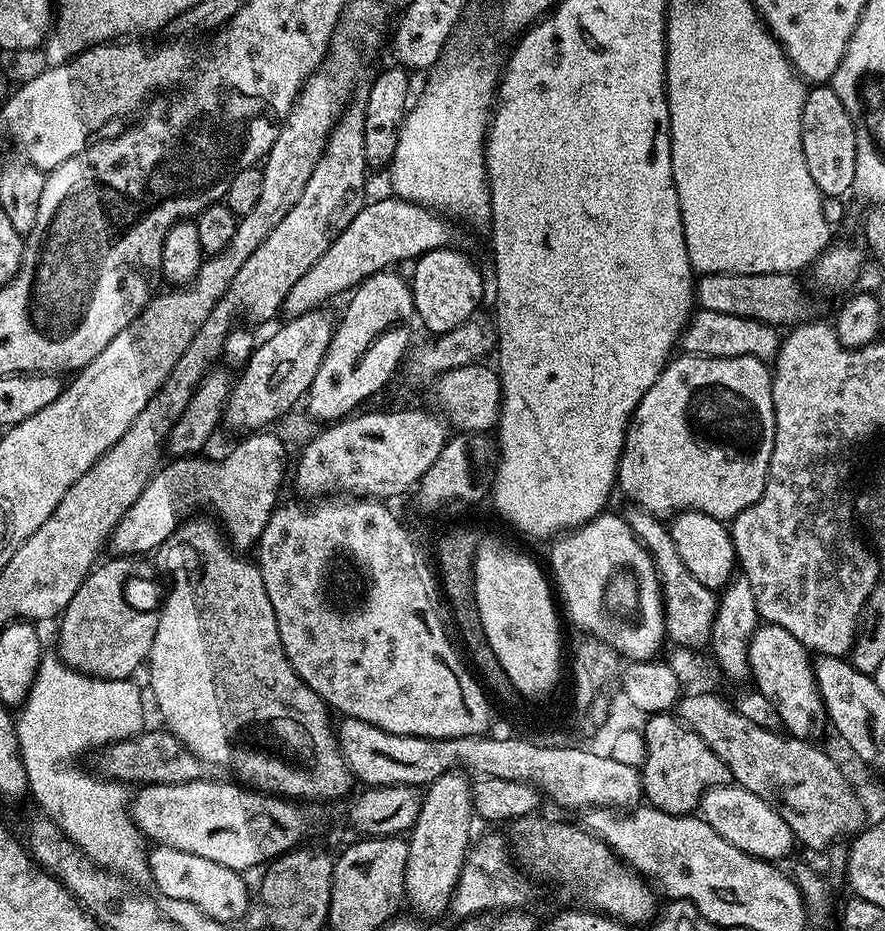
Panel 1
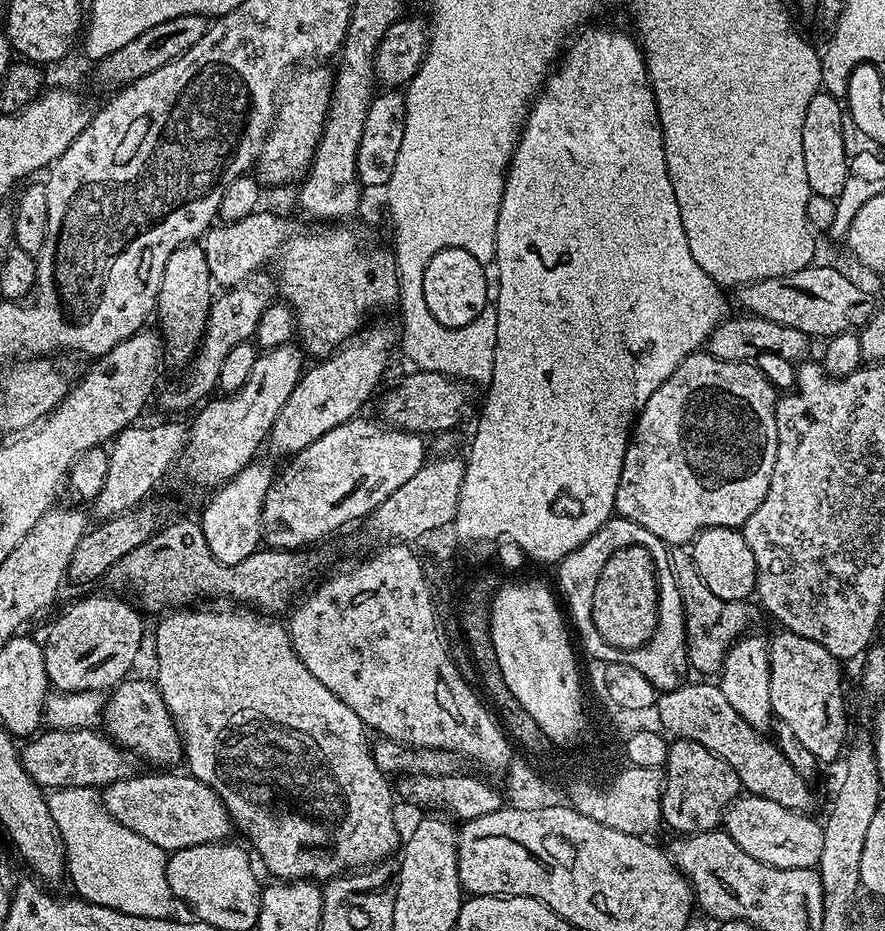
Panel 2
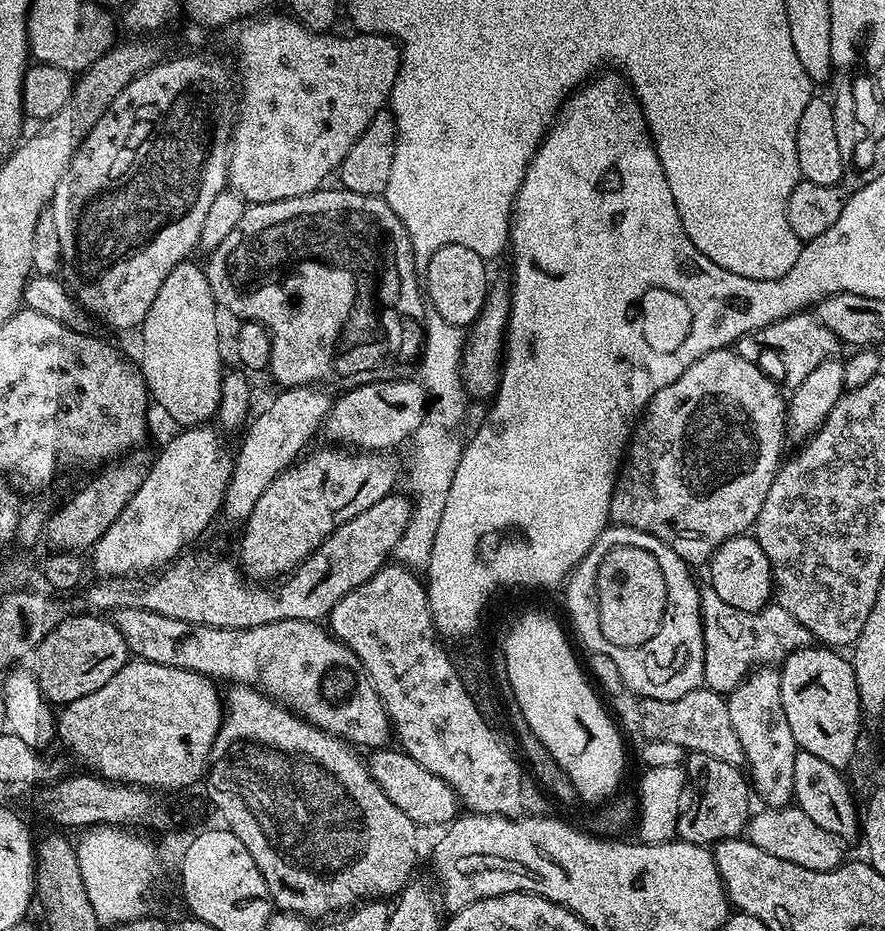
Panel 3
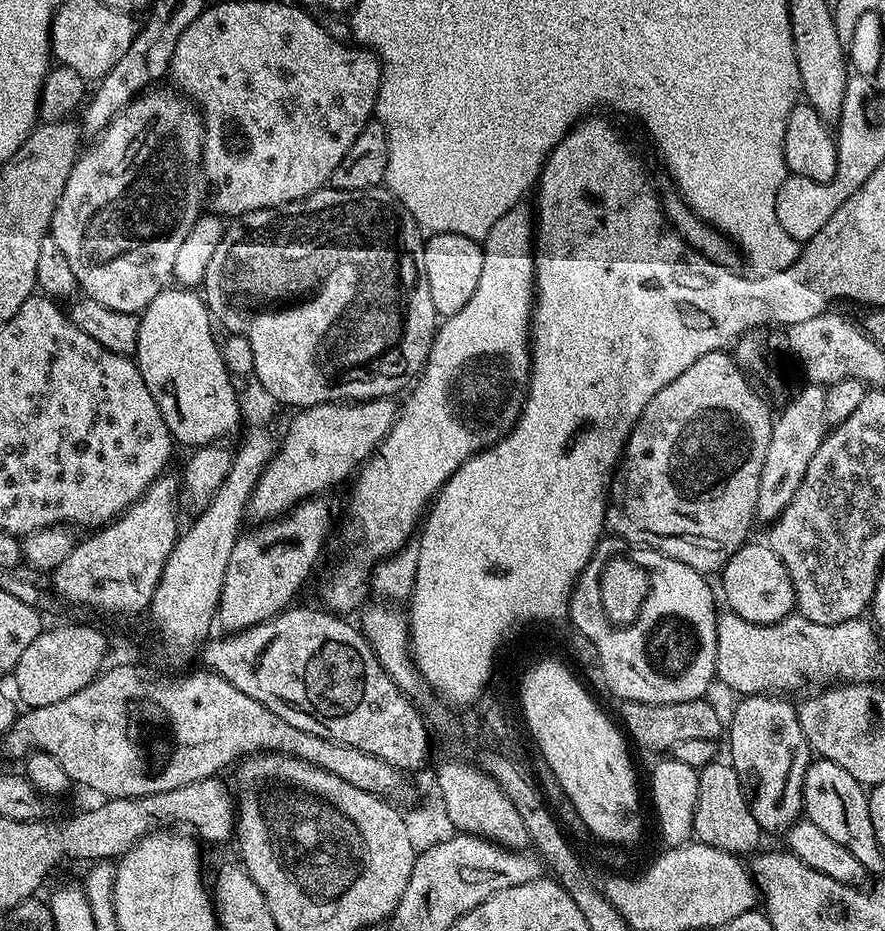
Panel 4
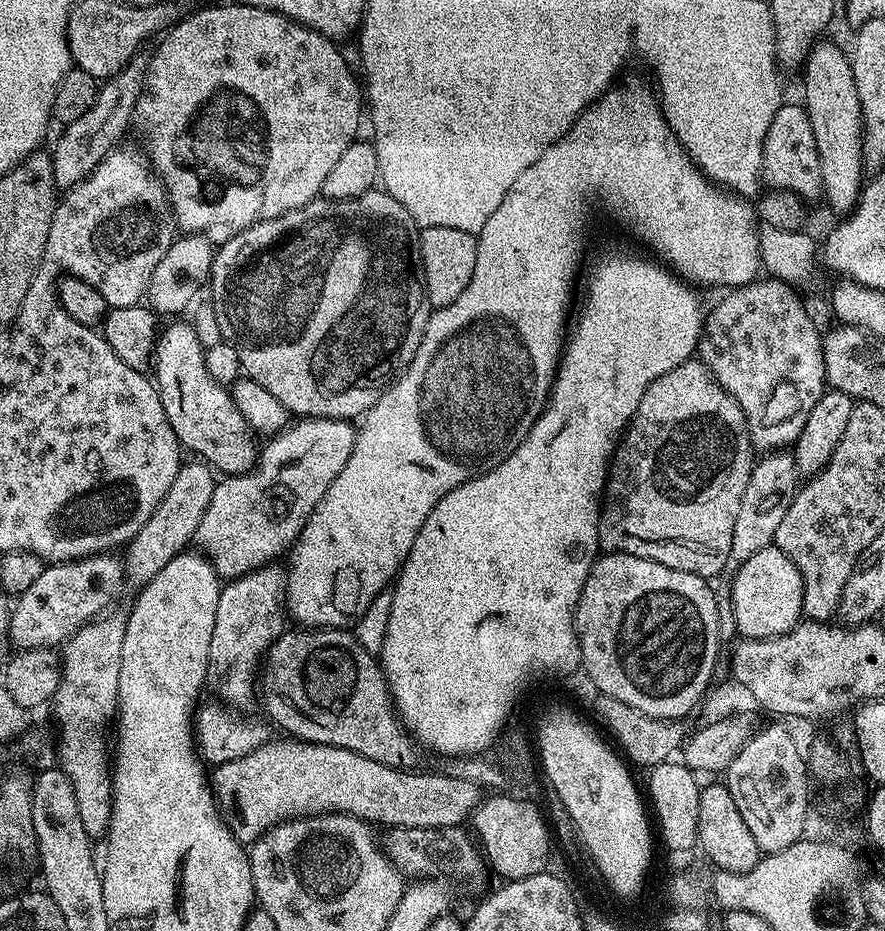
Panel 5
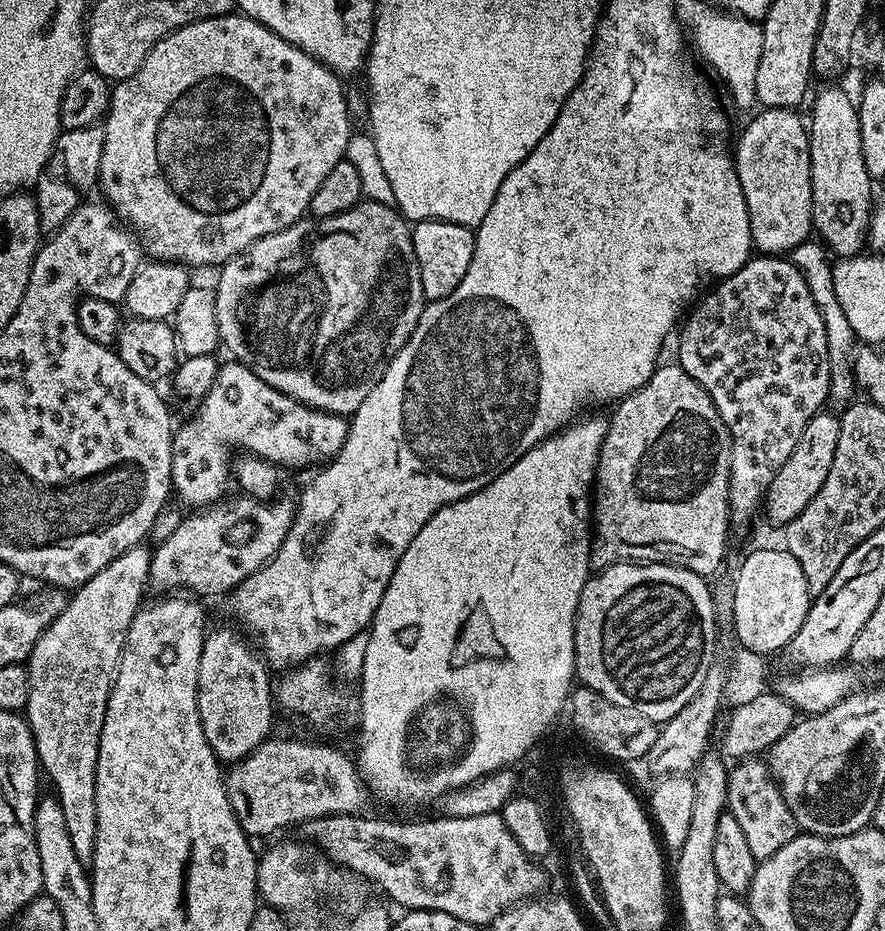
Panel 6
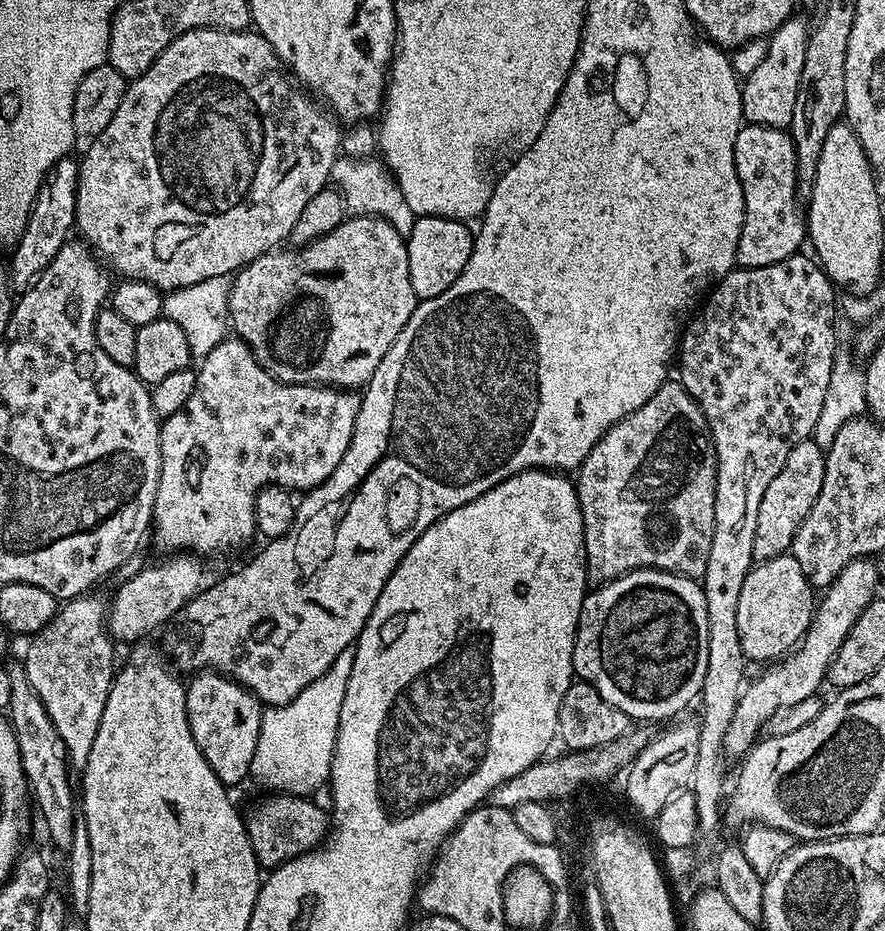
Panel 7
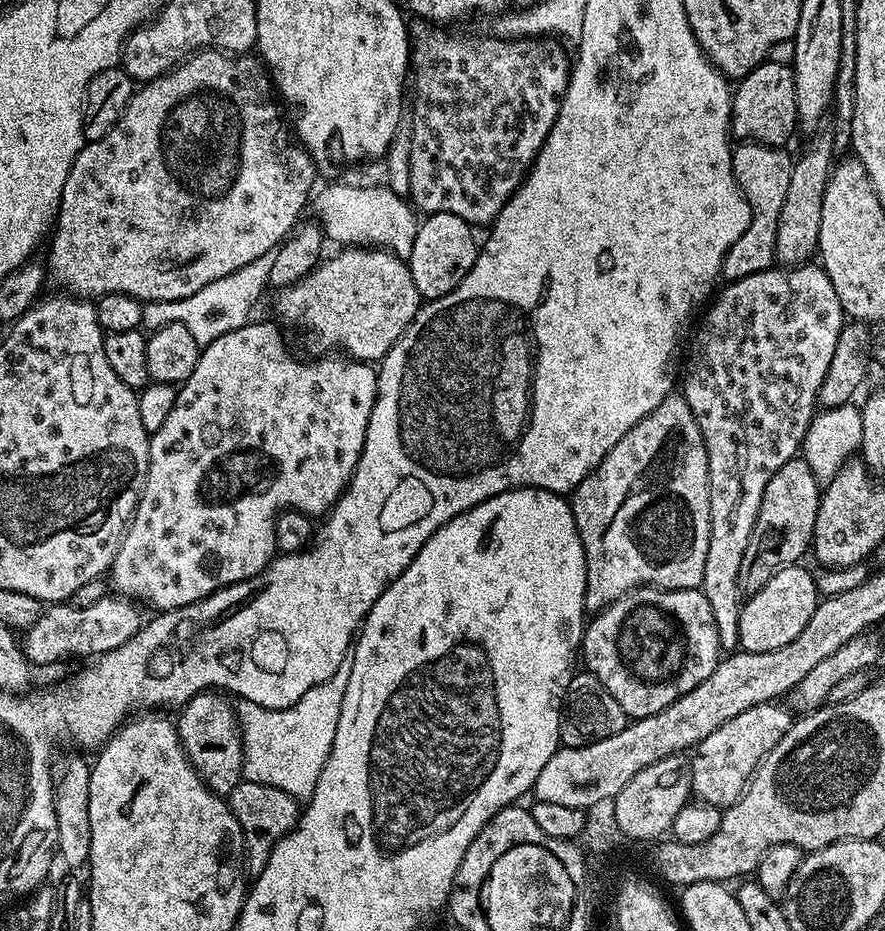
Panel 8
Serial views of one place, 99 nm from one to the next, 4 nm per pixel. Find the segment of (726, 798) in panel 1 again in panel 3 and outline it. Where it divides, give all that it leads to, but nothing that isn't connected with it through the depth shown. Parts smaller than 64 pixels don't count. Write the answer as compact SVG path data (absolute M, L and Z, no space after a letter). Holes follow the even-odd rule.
M795 806L786 808L762 808L751 815L746 829L747 839L768 854L774 854L783 861L794 862L819 872L831 872L843 861L841 841L829 831L822 829L807 817L806 812Z

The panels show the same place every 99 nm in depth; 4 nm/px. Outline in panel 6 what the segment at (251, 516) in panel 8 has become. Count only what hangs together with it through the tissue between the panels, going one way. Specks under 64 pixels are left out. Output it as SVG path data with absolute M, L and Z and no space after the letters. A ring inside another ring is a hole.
M239 362L221 363L214 378L214 386L210 386L197 408L200 409L172 433L172 487L175 495L180 495L192 510L203 510L217 500L225 499L229 491L228 480L230 484L228 455L232 448L244 448L240 450L287 470L327 461L339 452L348 437L349 421L345 417L338 416L335 412L320 412L309 404L303 404L274 390L274 386L262 382L262 378L254 374L254 370Z

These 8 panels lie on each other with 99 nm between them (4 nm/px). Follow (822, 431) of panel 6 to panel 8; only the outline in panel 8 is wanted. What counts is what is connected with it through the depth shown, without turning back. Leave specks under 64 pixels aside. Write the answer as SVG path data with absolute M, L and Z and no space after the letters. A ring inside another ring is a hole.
M793 458L766 482L766 494L762 494L762 506L758 510L758 518L754 522L754 530L750 534L750 542L746 542L746 554L742 554L740 570L740 591L745 597L753 596L770 580L772 575L783 568L793 567L809 551L814 534L814 522L820 505L822 484L816 479L814 471L803 458Z

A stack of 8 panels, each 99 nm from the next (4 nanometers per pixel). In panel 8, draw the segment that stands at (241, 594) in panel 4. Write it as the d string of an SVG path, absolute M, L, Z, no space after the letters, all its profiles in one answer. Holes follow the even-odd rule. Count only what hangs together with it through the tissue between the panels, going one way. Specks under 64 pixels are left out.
M219 691L199 692L190 702L179 709L174 723L180 735L180 745L184 747L192 769L202 778L202 782L215 796L227 797L244 779L244 752L240 722L235 707L223 700Z

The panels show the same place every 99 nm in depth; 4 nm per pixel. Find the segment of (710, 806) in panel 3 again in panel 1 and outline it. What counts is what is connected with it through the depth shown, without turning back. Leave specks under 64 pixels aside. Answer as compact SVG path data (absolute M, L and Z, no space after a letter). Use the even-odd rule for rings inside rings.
M672 712L649 715L642 729L645 740L645 760L640 772L642 796L651 807L666 814L686 816L695 813L700 800L714 787L732 780L730 770L710 746L683 720Z

